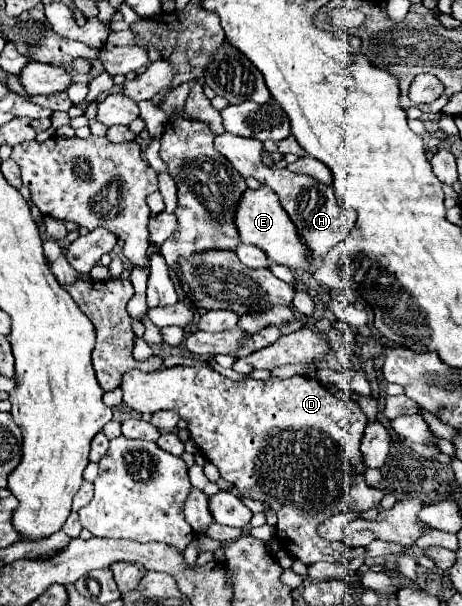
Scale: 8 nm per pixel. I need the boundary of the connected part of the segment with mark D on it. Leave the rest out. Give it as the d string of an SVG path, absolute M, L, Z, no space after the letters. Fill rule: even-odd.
M176 365L152 373L126 371L120 389L124 393L124 403L138 413L156 413L158 409L172 409L182 419L186 419L194 443L202 449L208 461L218 467L220 477L232 483L242 497L264 501L276 511L276 539L280 547L292 557L300 559L304 565L314 565L318 561L338 563L352 549L348 539L326 541L318 535L316 529L322 521L326 521L326 517L348 509L356 513L374 509L384 497L382 489L370 487L364 481L364 471L368 467L362 461L360 439L368 425L368 417L356 401L332 395L328 387L324 387L318 379L294 375L290 379L270 377L266 381L248 379L236 383L208 365Z

